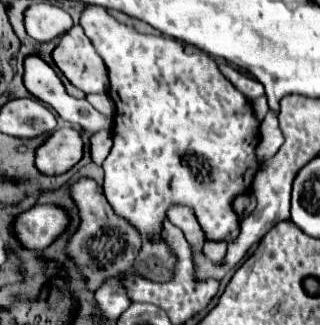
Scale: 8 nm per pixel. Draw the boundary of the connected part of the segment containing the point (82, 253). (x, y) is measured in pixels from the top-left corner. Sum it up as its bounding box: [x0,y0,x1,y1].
[66,178,142,290]

